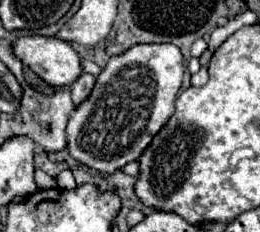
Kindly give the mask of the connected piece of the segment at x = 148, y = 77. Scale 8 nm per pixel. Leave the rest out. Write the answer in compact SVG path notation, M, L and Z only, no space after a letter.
M135 44L123 54L111 56L97 76L91 96L73 110L67 124L71 156L103 174L111 174L139 158L155 132L175 112L175 98L183 80L183 56L175 44Z

